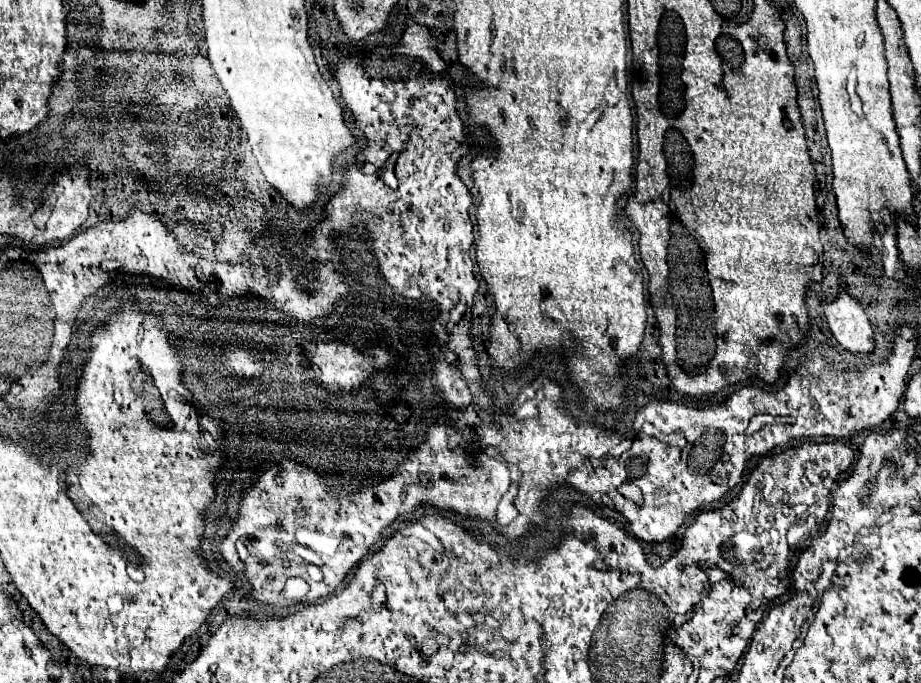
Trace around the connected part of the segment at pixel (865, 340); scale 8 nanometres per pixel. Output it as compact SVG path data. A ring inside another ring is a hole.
M839 290L833 298L823 300L823 312L837 342L851 352L873 350L871 322L855 296Z

